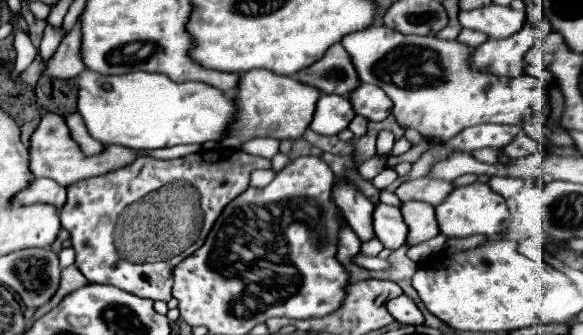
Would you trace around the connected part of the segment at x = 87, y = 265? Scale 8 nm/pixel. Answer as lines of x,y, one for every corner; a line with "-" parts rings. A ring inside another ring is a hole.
228,148
218,150
218,154
216,150
208,150
176,160
140,156
118,170
70,184
60,220
72,236
76,266
88,282
112,284
140,298
168,302
172,298
174,268
204,246
224,206
250,186
250,174
256,168
270,168
270,160
-
168,182
188,182
188,186
196,186
204,214
124,214
132,202
148,198
152,190
164,190

